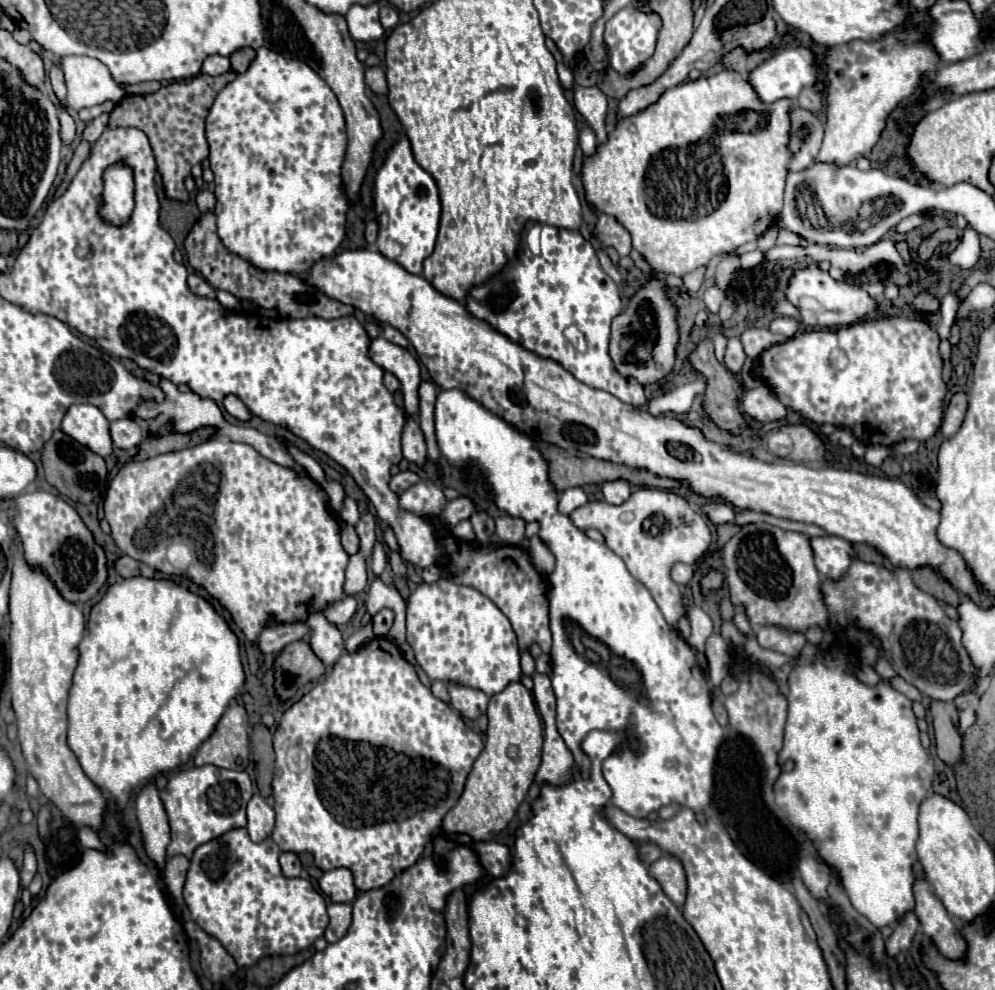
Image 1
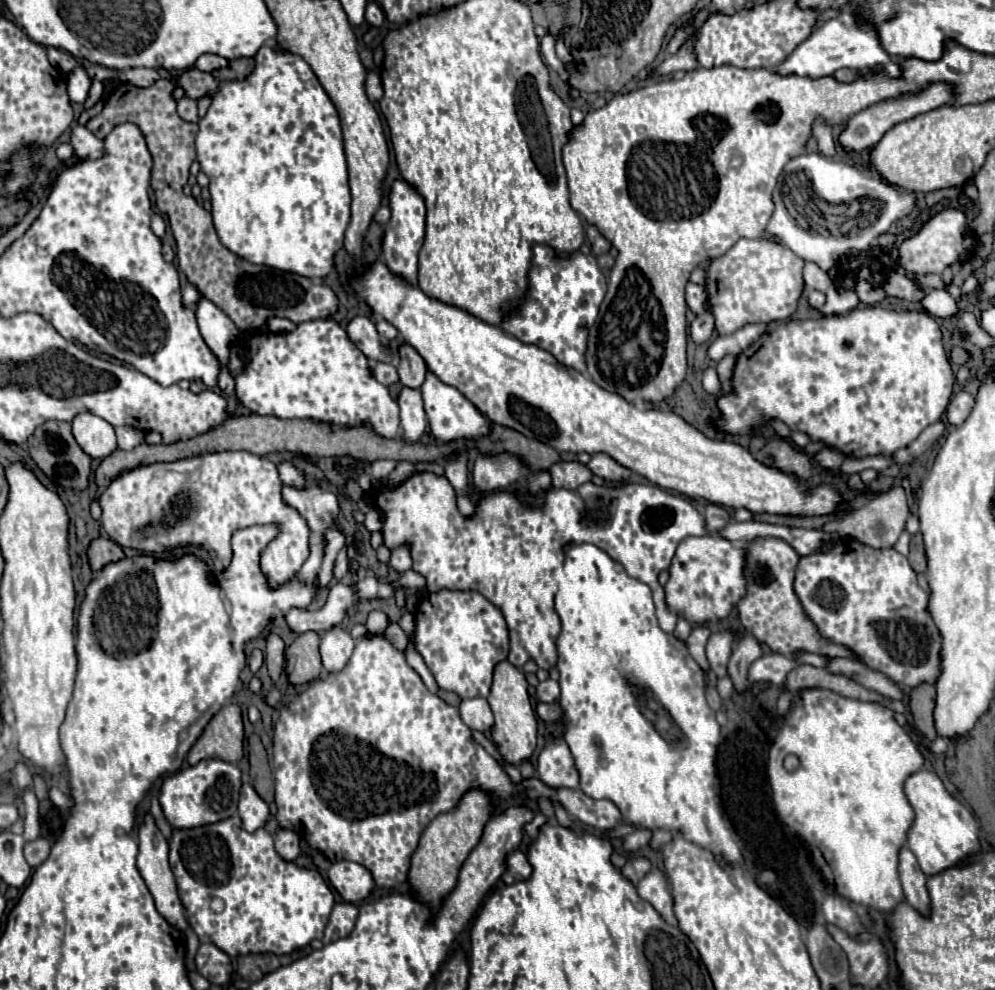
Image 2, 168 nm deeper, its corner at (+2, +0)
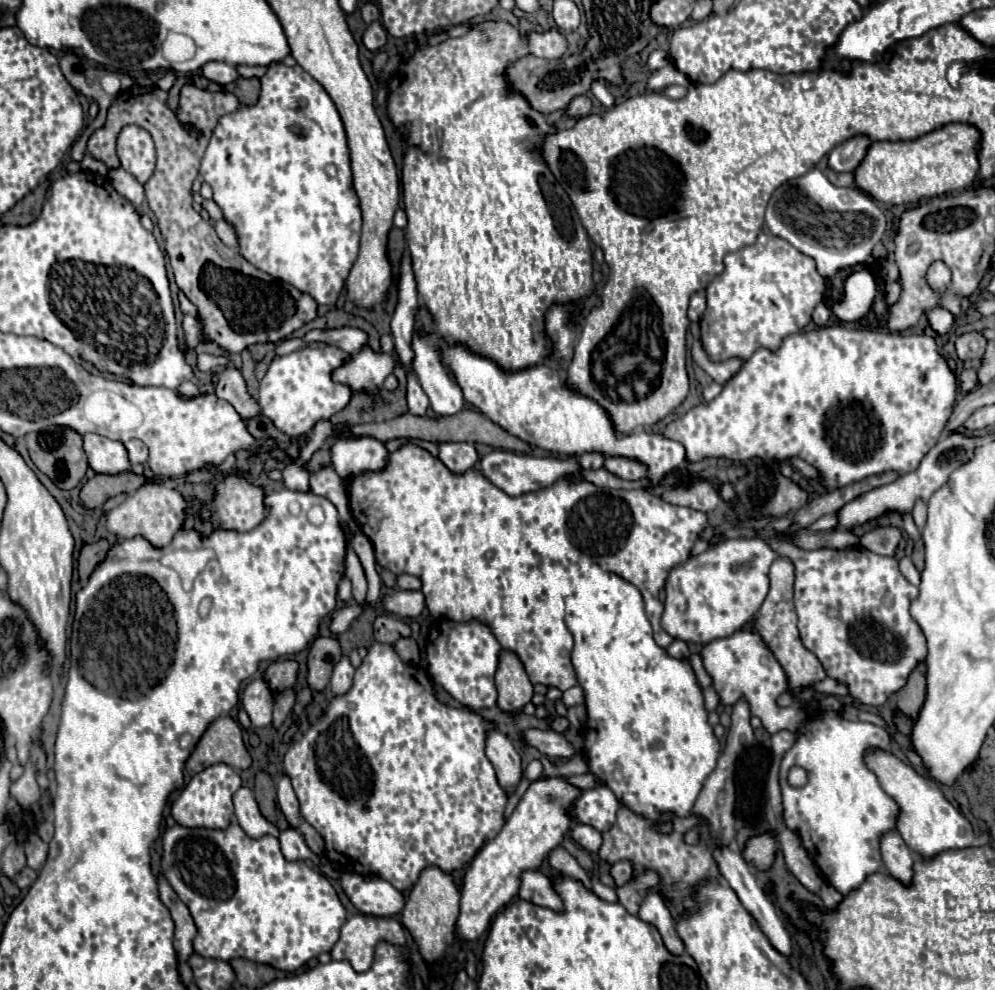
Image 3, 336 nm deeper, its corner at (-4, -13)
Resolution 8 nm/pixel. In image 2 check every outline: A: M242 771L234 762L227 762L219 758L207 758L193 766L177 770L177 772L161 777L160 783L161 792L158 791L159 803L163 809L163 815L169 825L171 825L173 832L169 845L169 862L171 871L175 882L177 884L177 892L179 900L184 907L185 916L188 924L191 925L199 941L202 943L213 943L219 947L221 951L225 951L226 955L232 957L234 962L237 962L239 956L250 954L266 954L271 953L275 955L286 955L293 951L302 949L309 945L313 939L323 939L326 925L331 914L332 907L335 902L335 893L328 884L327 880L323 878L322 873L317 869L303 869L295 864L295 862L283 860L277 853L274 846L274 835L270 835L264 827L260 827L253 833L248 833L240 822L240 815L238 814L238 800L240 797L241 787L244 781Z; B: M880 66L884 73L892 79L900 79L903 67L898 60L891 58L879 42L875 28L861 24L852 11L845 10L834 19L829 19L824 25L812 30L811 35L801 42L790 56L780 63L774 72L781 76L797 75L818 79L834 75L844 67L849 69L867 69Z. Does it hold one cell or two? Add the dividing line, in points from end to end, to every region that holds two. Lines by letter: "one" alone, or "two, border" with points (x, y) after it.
A: two, border (237, 814), (214, 823), (193, 828), (175, 828), (173, 830)
B: one

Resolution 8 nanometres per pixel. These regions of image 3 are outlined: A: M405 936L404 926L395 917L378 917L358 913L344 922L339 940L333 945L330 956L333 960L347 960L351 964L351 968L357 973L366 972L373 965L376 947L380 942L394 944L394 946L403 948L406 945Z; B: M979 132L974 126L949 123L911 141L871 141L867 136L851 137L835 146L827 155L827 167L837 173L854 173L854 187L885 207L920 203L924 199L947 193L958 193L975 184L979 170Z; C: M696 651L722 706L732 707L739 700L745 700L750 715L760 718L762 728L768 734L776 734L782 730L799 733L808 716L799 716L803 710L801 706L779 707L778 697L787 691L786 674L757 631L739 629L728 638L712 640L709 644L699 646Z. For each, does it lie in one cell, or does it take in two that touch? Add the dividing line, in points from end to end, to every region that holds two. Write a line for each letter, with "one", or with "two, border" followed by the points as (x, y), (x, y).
A: one
B: two, border (872, 141), (861, 161), (853, 170), (854, 172)
C: one

